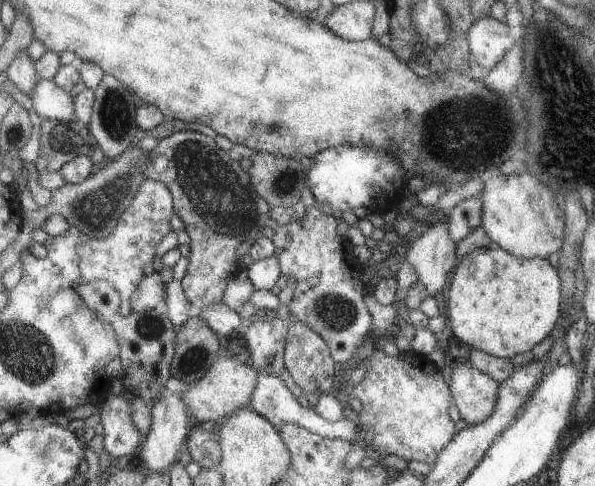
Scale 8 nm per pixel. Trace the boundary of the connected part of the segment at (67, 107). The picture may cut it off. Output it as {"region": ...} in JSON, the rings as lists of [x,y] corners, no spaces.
{"region":[[[40,80],[33,91],[33,107],[46,120],[78,122],[75,98],[54,80]]]}

